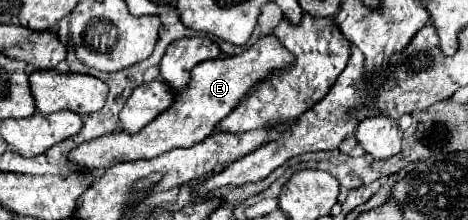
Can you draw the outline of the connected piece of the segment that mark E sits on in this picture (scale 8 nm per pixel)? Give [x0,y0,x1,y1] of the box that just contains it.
[68,35,294,169]

